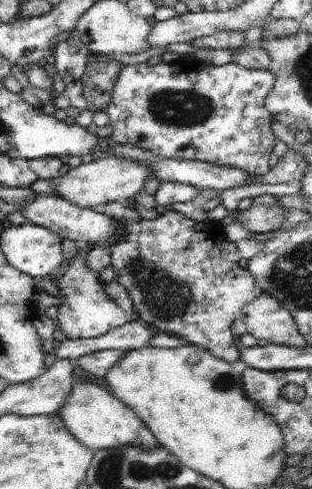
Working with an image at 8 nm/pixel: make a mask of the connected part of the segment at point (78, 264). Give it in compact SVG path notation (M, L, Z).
M76 241L77 254L72 258L64 258L59 266L59 288L63 294L63 302L58 306L57 320L61 322L61 330L67 339L92 339L103 336L106 332L123 326L129 322L129 315L110 299L106 293L105 283L98 278L98 271L90 270L86 265L86 257L90 249L85 241Z

